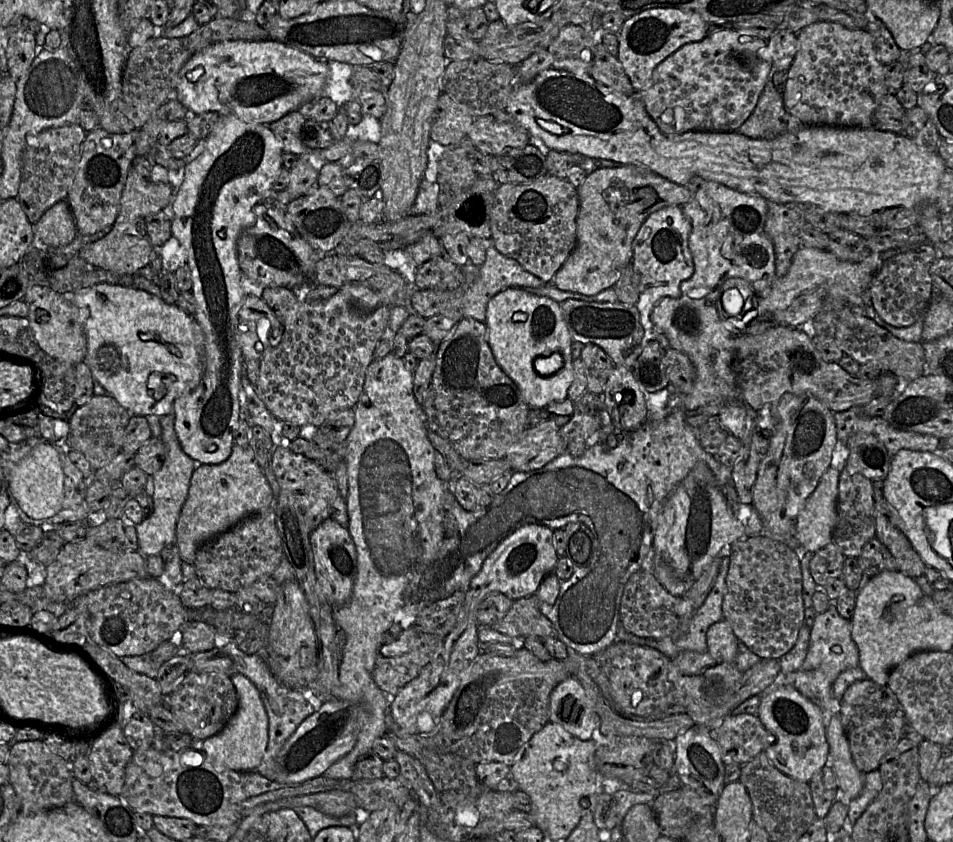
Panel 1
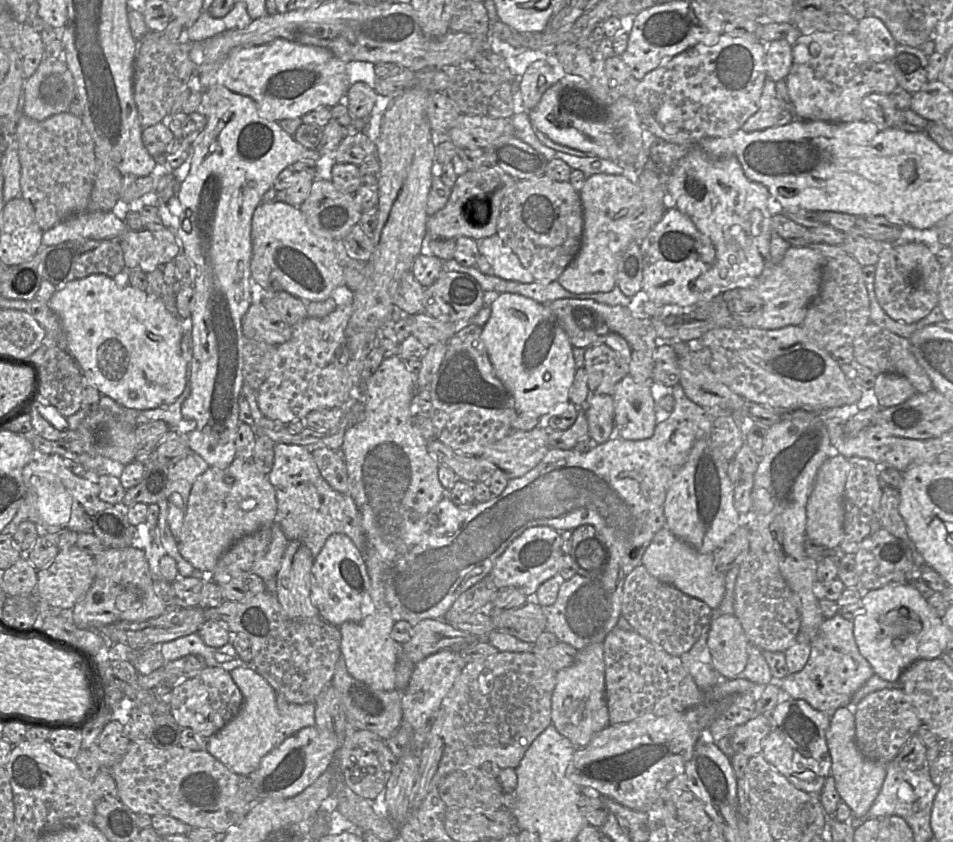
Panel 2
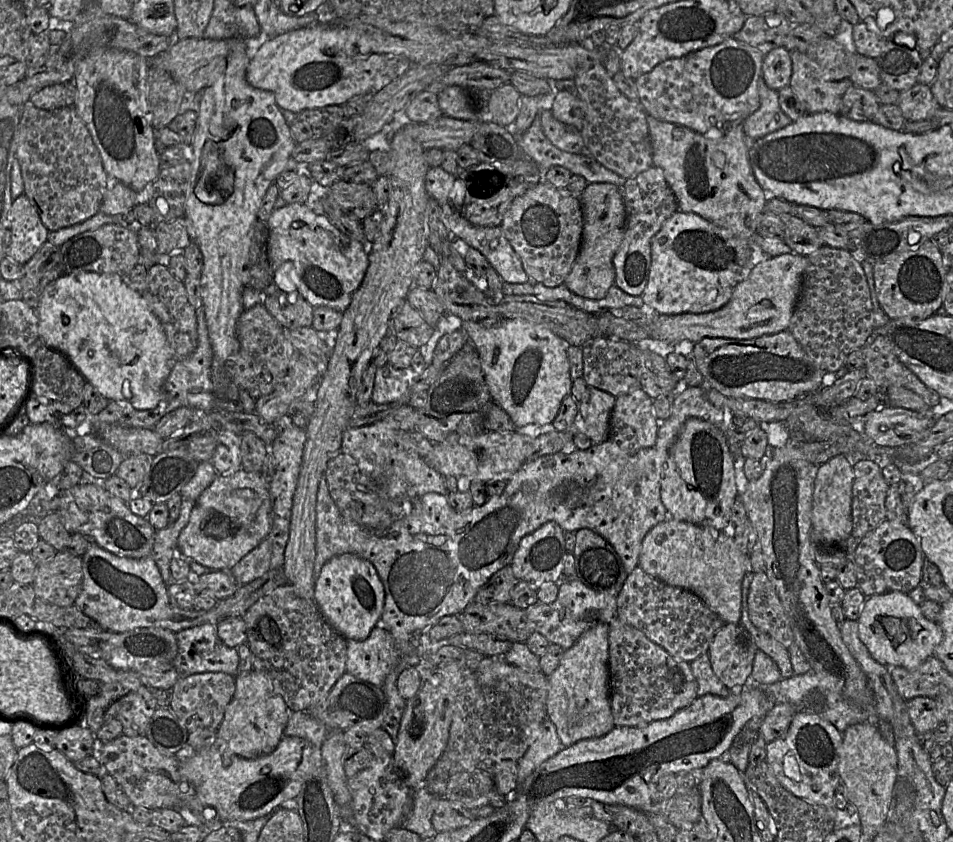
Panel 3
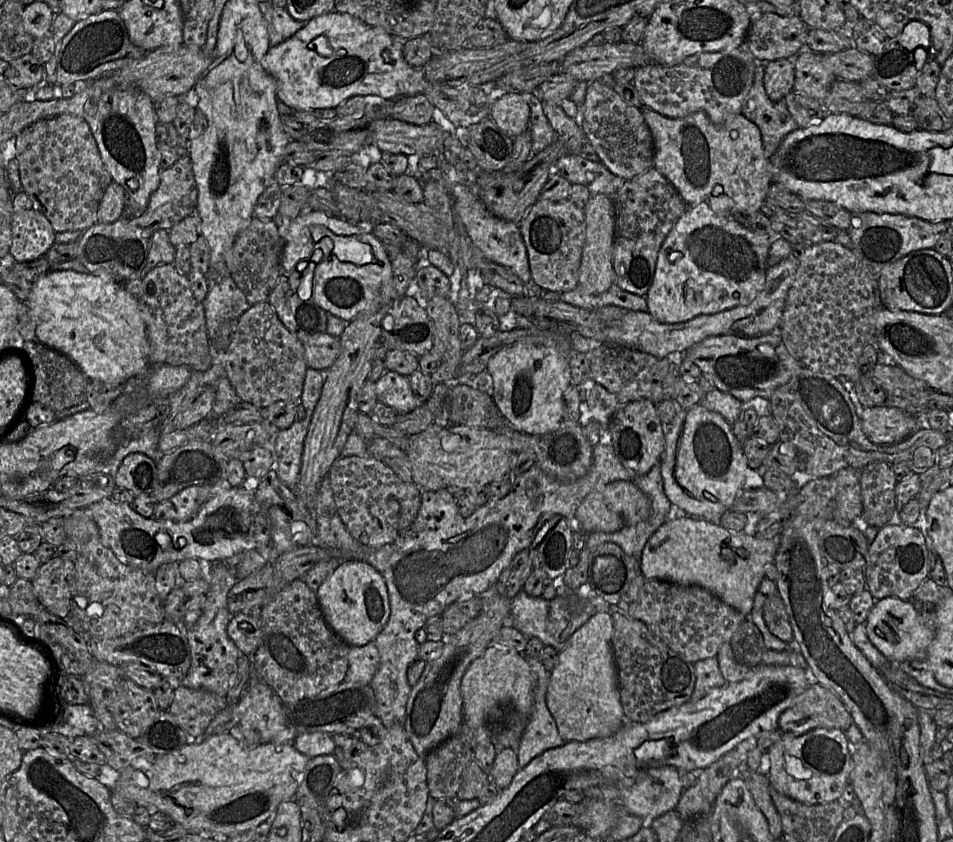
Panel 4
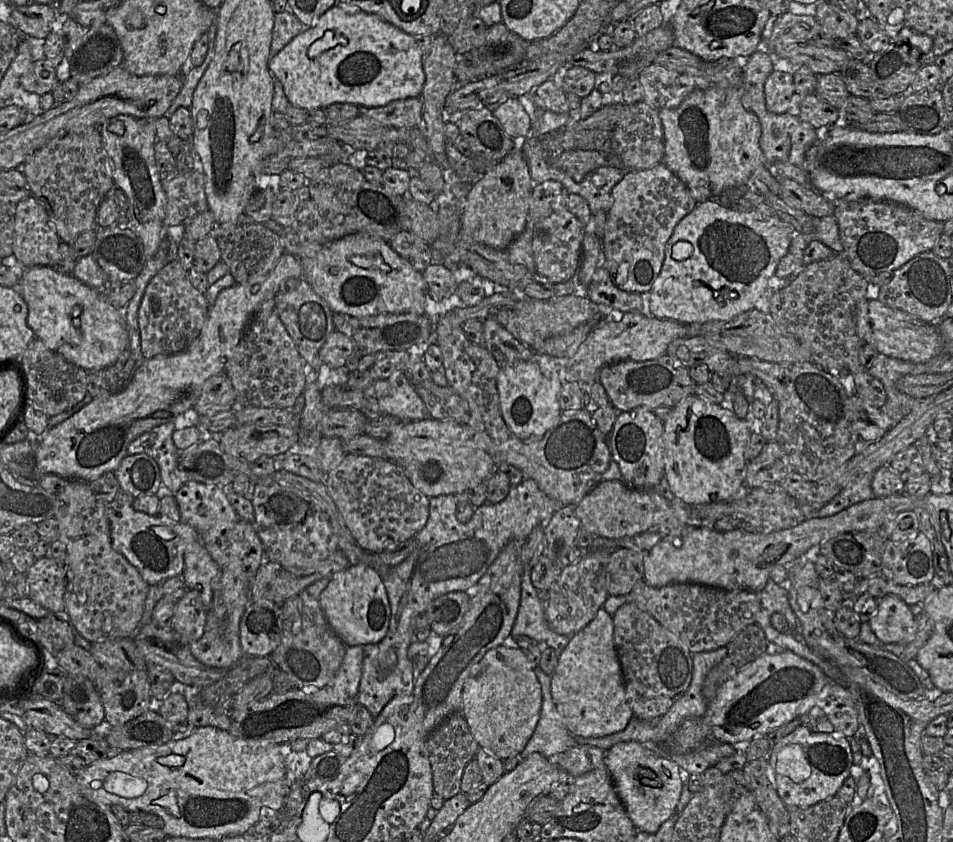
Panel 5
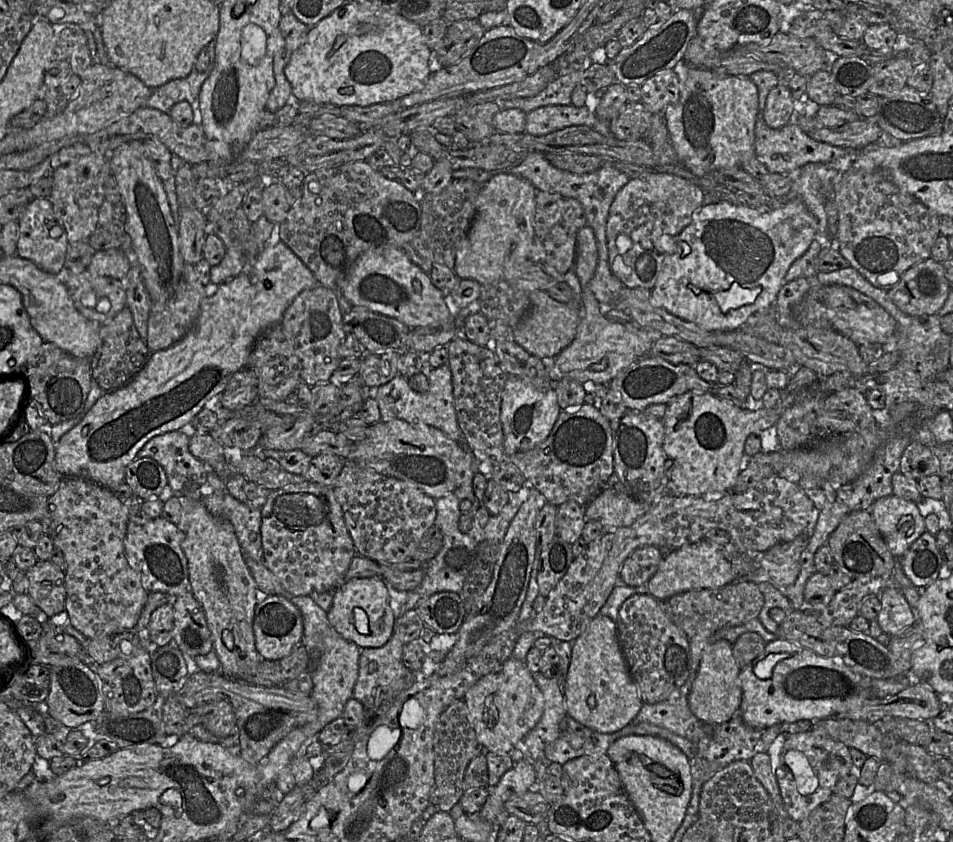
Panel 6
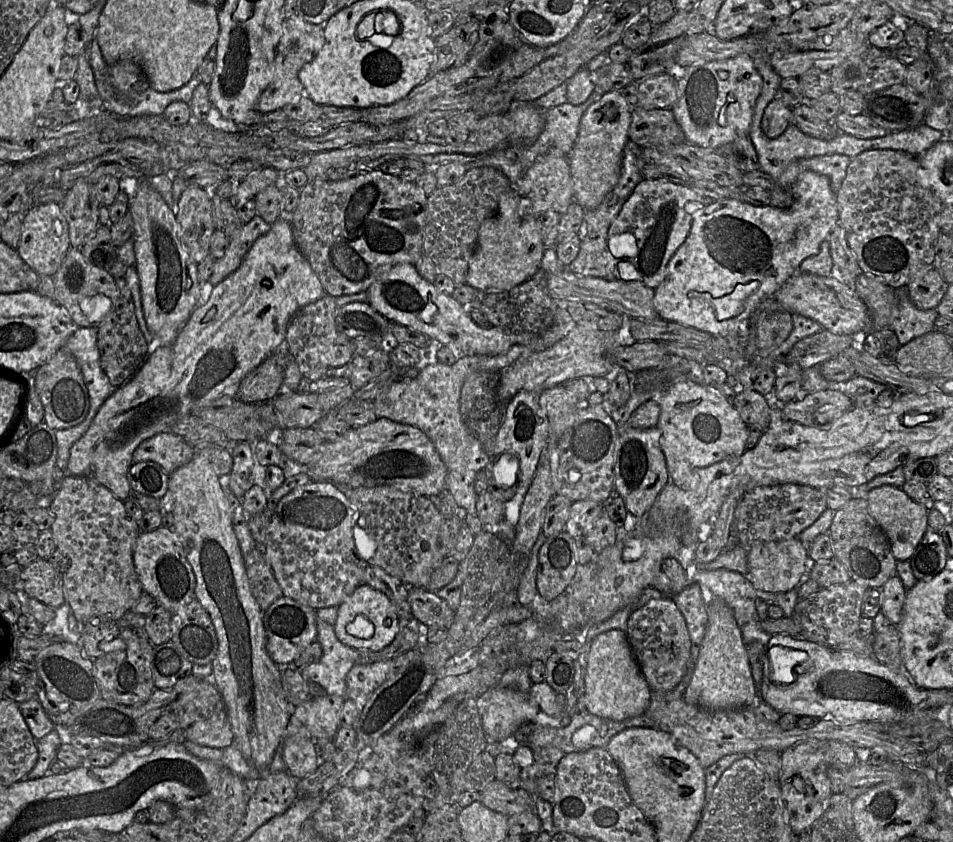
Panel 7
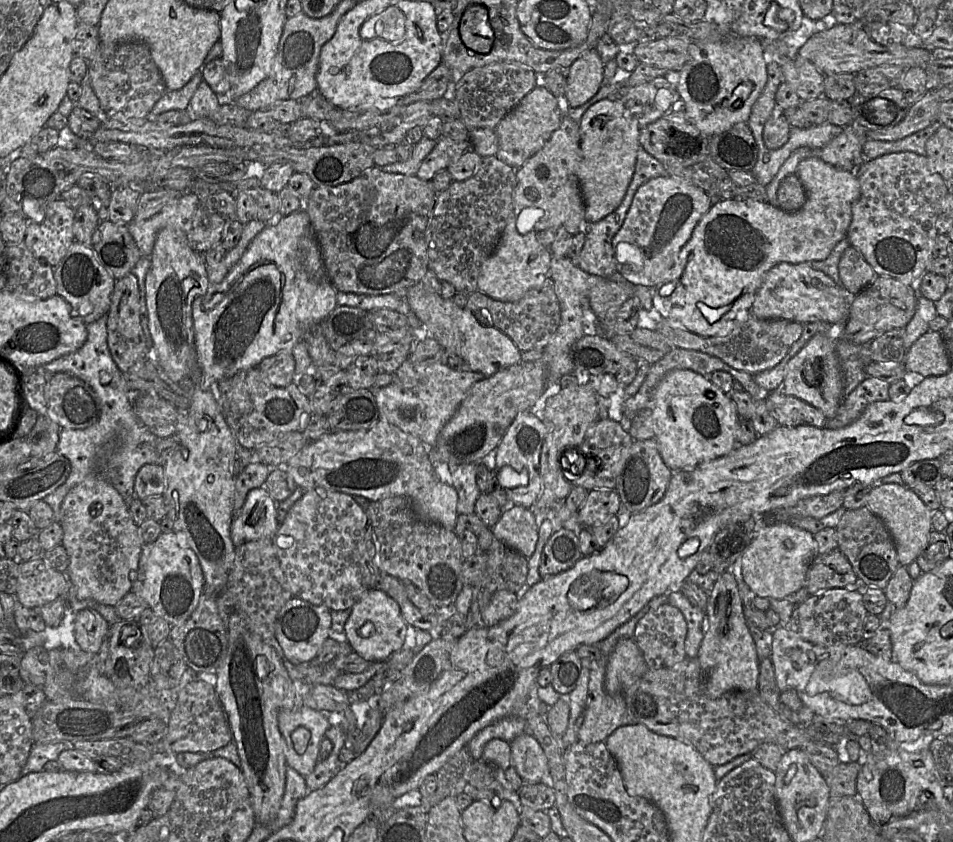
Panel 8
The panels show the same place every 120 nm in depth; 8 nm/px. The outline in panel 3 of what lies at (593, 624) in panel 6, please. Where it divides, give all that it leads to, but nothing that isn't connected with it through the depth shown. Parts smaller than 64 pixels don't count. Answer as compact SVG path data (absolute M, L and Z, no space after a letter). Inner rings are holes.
M598 624L584 632L574 645L563 653L558 668L548 678L547 716L556 726L557 734L565 747L584 739L604 736L616 727L610 704L608 659L609 625Z

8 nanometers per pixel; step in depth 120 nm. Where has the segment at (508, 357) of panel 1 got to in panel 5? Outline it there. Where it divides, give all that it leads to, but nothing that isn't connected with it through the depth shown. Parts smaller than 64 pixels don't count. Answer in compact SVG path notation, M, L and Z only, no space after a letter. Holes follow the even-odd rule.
M534 360L502 366L497 375L497 390L501 416L509 430L522 440L542 438L560 420L562 386L558 372L551 372L551 377L547 377Z

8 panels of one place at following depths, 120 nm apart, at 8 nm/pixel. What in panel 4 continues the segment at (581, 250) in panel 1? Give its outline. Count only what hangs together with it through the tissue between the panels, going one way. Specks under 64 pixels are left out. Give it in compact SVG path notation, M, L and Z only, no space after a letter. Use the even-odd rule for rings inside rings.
M604 194L591 195L583 209L585 220L585 244L579 268L578 287L590 295L598 295L614 283L612 252L615 234L615 210L613 198Z

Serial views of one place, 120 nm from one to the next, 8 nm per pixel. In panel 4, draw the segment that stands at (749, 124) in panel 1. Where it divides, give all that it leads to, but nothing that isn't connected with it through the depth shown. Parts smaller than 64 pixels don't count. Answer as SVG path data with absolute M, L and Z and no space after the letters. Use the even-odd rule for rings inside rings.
M756 60L754 81L743 104L741 114L757 125L763 148L771 157L787 134L798 128L785 100L772 101L764 88L764 71L767 62Z

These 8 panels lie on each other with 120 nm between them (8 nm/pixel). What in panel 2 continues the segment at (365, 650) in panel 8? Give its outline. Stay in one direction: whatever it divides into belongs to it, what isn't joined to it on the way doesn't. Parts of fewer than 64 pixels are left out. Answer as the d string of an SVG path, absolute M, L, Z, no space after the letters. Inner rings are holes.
M345 534L330 535L312 566L311 599L320 616L333 626L360 622L369 614L371 581L361 553Z

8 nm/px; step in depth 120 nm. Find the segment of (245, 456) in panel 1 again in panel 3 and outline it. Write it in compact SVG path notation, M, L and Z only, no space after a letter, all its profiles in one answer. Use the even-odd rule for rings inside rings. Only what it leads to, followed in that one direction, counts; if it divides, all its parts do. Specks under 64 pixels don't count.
M239 469L234 473L227 475L218 475L214 481L208 486L199 496L194 508L192 509L190 519L178 537L178 550L187 561L196 561L201 565L219 571L230 571L231 568L238 563L246 554L260 544L269 534L272 525L272 504L269 494L268 485L264 482L259 473L247 472L244 469Z

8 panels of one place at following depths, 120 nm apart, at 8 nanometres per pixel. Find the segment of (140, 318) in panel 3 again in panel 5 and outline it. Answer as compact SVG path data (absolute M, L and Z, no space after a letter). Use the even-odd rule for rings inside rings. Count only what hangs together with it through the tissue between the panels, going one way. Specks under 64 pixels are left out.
M50 266L28 267L22 273L18 290L27 304L27 324L35 338L74 365L87 371L102 369L114 364L128 347L129 335L123 309L111 305L97 289L84 284L72 274L61 273Z

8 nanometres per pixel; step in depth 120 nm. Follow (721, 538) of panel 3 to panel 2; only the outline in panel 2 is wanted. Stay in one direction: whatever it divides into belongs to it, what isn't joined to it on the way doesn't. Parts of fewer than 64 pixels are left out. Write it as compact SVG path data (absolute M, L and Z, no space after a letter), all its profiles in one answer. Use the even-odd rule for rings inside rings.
M666 526L658 531L643 554L642 565L653 577L684 594L706 603L712 610L720 605L725 593L725 575L714 566L713 554L701 554L675 536Z

